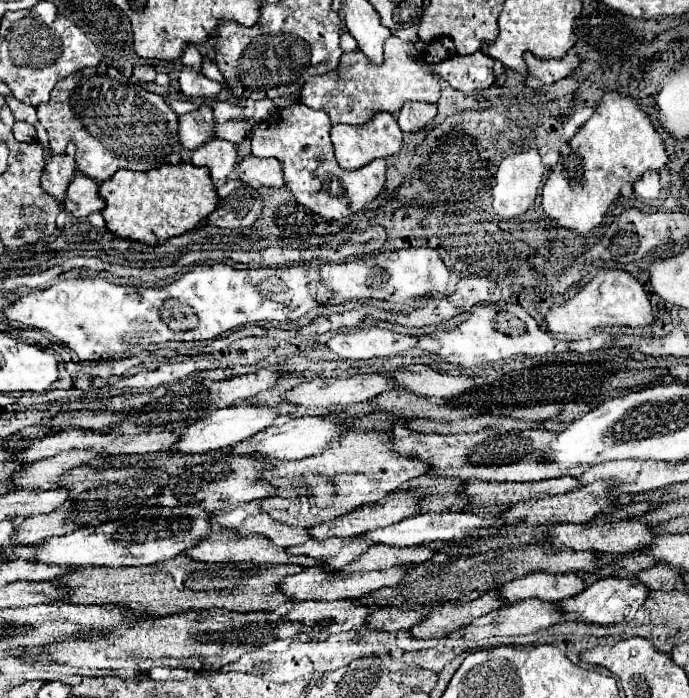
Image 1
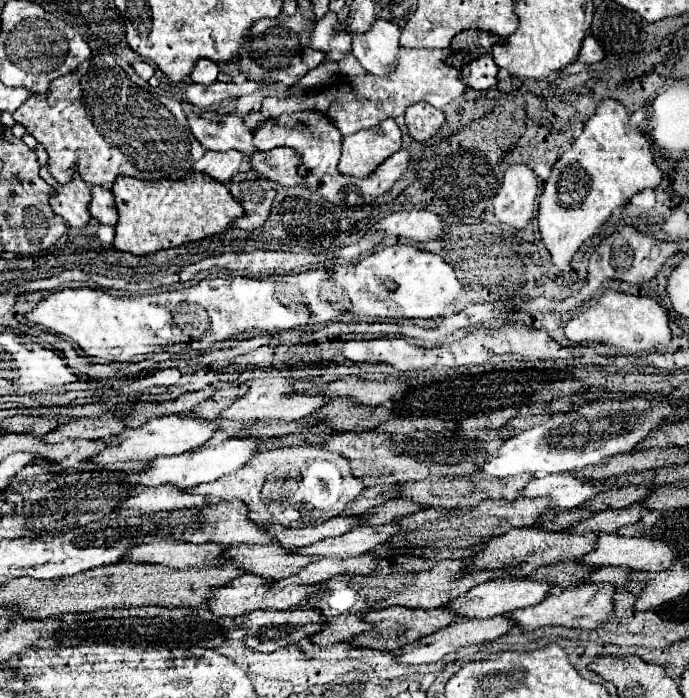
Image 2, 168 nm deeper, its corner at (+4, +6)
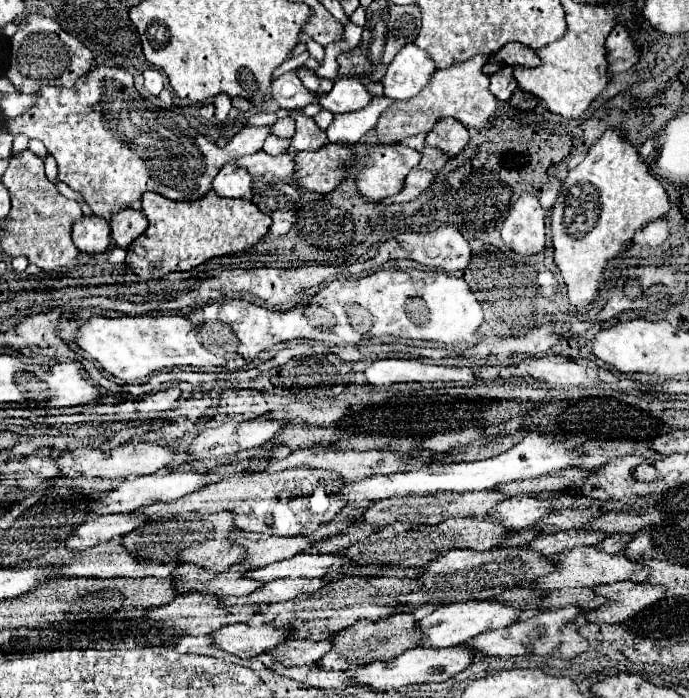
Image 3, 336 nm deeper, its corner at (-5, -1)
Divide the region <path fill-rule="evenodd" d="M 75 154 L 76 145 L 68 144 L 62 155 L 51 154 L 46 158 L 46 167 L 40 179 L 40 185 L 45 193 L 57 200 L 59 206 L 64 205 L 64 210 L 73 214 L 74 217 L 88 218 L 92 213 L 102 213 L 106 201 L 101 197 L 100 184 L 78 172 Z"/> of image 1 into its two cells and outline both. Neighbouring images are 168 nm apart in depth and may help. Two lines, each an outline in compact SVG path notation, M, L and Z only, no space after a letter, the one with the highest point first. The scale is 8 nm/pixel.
M68 144L62 155L51 154L46 158L46 167L40 179L40 185L45 193L57 200L59 206L65 204L71 180L79 173L75 154L76 145Z
M80 173L74 176L66 193L64 210L74 217L88 218L92 213L102 213L106 201L100 194L100 184L90 180L89 177Z

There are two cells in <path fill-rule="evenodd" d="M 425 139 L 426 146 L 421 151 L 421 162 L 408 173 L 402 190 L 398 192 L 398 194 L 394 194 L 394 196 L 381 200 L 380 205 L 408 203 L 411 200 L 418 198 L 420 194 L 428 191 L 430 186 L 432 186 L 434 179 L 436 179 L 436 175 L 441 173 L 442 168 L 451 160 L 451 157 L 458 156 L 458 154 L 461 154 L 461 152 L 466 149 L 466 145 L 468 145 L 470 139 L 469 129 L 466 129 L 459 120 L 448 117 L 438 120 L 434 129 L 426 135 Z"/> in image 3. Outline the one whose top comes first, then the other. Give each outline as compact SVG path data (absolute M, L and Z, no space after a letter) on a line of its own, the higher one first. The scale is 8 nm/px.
M448 117L438 120L425 139L426 146L440 148L451 157L456 157L468 145L469 129L466 129L459 120Z
M425 146L421 151L421 162L408 173L402 190L394 196L381 200L380 205L404 204L418 198L420 194L429 190L436 175L441 173L449 160L451 155L440 148Z

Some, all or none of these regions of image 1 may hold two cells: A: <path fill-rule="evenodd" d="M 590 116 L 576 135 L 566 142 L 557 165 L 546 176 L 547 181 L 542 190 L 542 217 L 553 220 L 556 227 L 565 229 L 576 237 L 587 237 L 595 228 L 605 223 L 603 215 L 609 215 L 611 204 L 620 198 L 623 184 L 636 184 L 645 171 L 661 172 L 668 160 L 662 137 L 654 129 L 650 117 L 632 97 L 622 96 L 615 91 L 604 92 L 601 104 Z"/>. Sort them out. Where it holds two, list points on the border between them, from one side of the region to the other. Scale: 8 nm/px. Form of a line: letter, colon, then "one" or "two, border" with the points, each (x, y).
A: one

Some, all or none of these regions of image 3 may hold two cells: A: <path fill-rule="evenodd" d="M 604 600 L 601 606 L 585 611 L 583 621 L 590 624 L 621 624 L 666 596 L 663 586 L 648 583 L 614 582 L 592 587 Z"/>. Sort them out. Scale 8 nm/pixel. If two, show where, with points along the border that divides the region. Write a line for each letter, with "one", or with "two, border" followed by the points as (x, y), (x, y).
A: one

